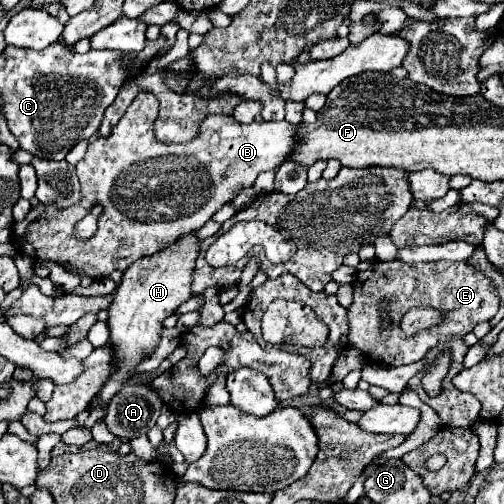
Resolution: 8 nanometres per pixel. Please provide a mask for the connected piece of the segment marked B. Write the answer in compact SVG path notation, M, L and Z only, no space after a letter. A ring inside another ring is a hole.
M139 93L109 137L101 137L89 143L85 157L75 165L81 183L81 201L71 209L55 209L53 205L39 203L23 221L13 225L13 237L17 247L33 259L51 259L55 263L67 263L81 269L91 279L107 277L113 269L125 271L141 257L153 255L167 245L173 245L179 237L201 229L215 211L229 203L243 187L251 187L261 171L271 171L293 151L295 125L281 123L249 123L241 125L233 117L211 115L201 123L195 141L185 145L163 145L153 137L153 121L157 119L157 99L153 93ZM95 205L101 205L97 221L97 233L91 239L79 241L75 237L75 225Z

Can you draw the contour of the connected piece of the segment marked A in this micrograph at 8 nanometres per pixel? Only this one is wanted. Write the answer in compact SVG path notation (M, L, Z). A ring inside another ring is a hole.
M127 385L111 399L107 407L107 429L123 439L147 435L161 415L161 407L163 403L151 387Z

